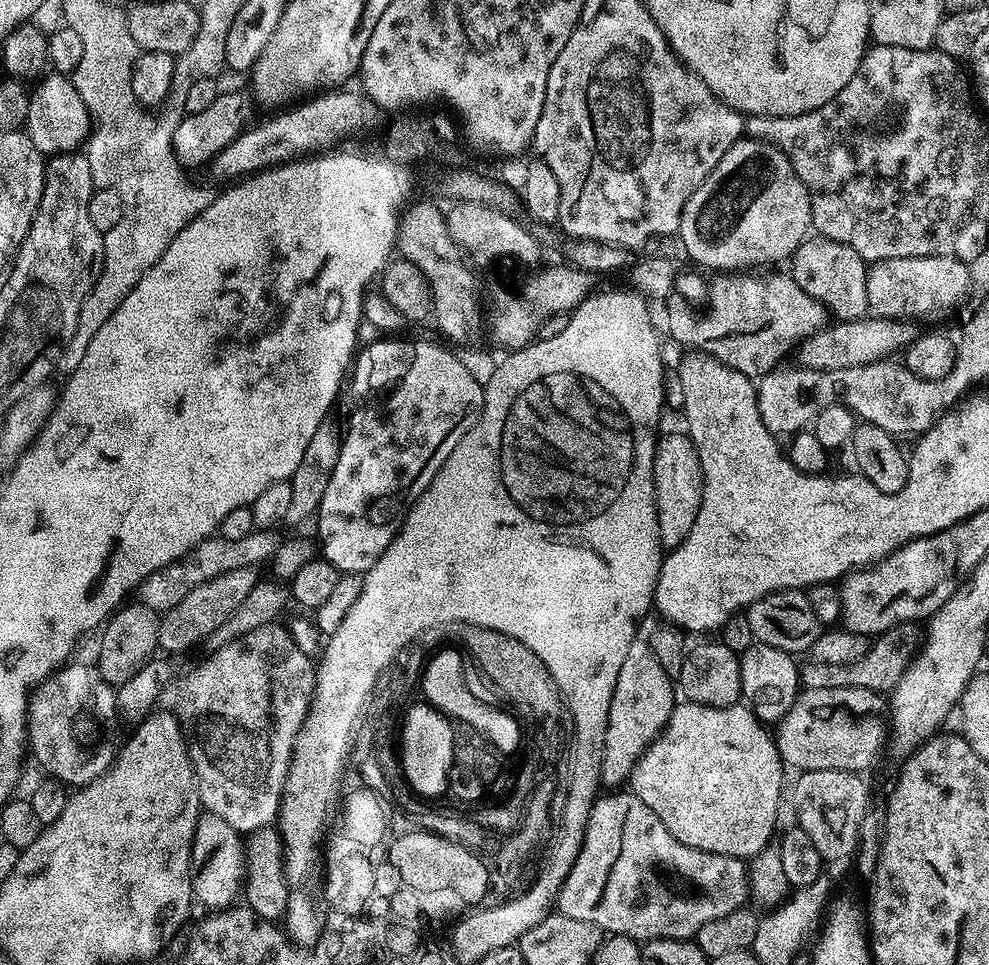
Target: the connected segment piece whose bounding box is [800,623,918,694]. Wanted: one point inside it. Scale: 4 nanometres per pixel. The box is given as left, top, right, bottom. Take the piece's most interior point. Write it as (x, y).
(879, 670)

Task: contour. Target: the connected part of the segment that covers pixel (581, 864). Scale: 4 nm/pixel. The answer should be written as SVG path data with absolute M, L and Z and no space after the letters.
M616 790L604 795L590 810L582 850L556 896L559 915L594 922L601 933L629 936L637 942L692 940L697 930L708 922L726 918L749 903L749 869L741 857L703 852L678 842L678 838L662 826L658 814L631 791Z

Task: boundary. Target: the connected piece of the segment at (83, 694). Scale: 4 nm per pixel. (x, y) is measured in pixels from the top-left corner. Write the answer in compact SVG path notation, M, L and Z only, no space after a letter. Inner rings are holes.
M76 663L65 665L33 691L29 699L28 731L26 733L31 757L33 754L49 777L72 788L85 787L99 779L112 767L120 748L119 738L116 740L120 732L118 728L120 711L115 687L108 684L93 665L86 666Z

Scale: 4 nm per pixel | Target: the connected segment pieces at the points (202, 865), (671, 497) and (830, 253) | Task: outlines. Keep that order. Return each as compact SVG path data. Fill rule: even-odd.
M202 814L196 823L194 838L192 839L192 896L200 899L208 910L228 910L236 903L242 892L242 873L246 868L246 844L241 833L230 826L230 822L222 822L222 818Z
M683 431L672 432L669 436L661 435L657 439L652 477L656 491L660 546L661 549L671 550L684 541L686 534L690 534L690 526L694 526L694 518L698 518L698 510L702 506L704 489L704 475L698 462L698 450Z
M805 238L790 257L790 275L806 294L810 294L817 303L829 313L836 315L837 321L863 320L870 309L866 298L866 278L869 265L850 246L827 238Z

